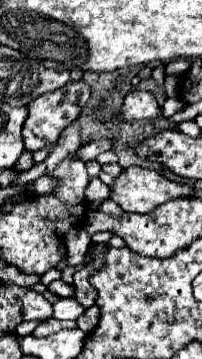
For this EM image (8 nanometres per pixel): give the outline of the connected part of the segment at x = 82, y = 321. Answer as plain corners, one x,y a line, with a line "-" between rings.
93,305
91,309
87,309
87,311
77,319
77,325
79,325
79,329
83,329
85,333
91,333
91,331
97,327
97,319
99,319
99,315
97,315
97,309
95,309
95,305

